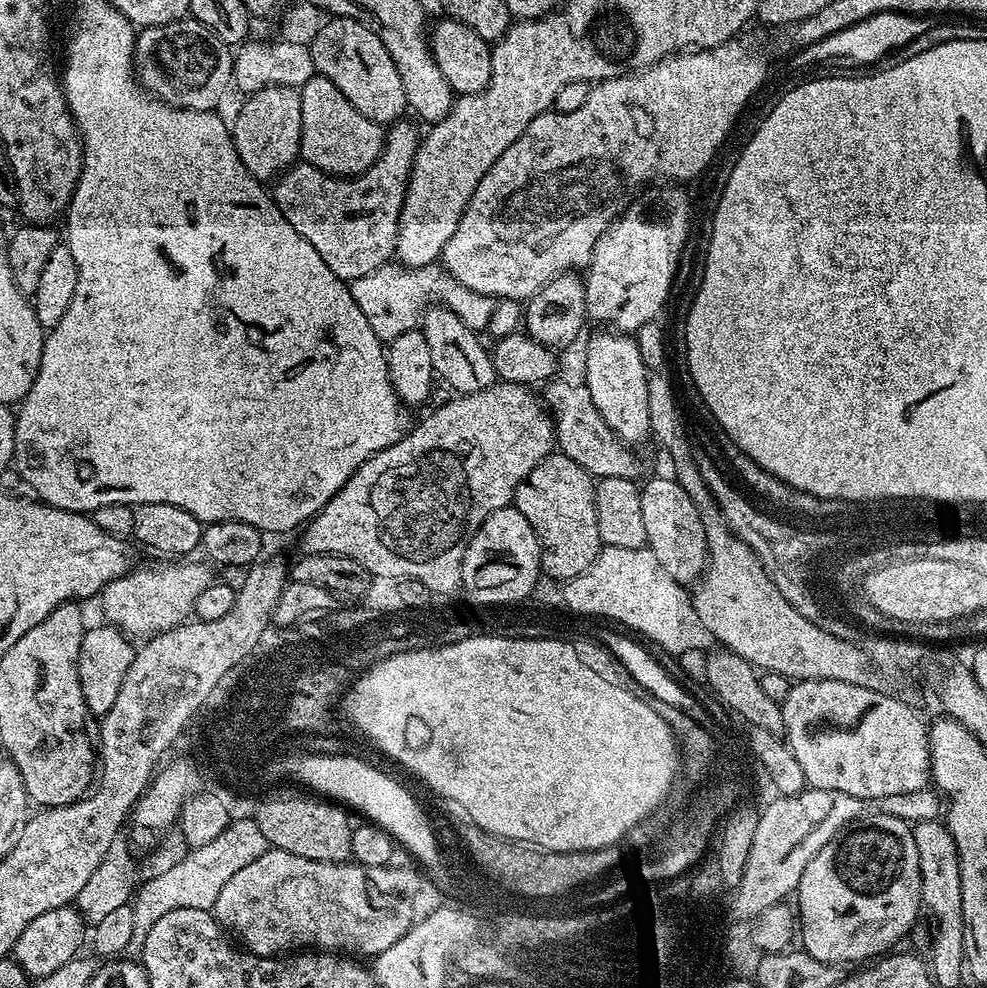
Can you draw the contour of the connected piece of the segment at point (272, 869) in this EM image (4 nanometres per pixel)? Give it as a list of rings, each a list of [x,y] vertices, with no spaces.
[[[269,847],[262,858],[254,858],[250,866],[242,866],[242,870],[238,870],[222,890],[218,890],[218,902],[214,902],[210,911],[221,928],[256,956],[279,957],[301,950],[323,950],[333,954],[351,954],[356,958],[375,958],[382,950],[390,950],[390,946],[394,946],[394,942],[398,942],[398,938],[412,927],[414,911],[409,897],[415,888],[416,875],[399,874],[396,876],[395,899],[392,900],[390,881],[383,875],[373,874],[361,864],[314,862],[310,858],[298,858],[298,854],[286,854],[286,850]]]

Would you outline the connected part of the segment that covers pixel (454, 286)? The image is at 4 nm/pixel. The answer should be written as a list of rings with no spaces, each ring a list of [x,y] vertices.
[[[396,262],[384,264],[378,270],[366,274],[362,278],[351,281],[352,297],[358,302],[358,310],[366,314],[366,322],[370,322],[370,330],[381,342],[397,340],[410,330],[408,324],[408,304],[413,304],[417,310],[429,306],[449,308],[470,330],[477,334],[483,333],[483,328],[496,316],[497,301],[486,294],[478,294],[478,290],[470,290],[451,276],[439,263],[428,264],[424,268],[407,269]]]

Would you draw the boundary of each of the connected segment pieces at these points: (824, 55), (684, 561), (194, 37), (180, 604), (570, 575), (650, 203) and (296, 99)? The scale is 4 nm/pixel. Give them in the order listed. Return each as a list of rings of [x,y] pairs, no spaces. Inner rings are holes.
[[[887,12],[886,14],[875,15],[874,18],[864,19],[856,26],[847,27],[821,42],[812,43],[806,48],[795,51],[788,66],[792,72],[809,68],[817,62],[856,62],[858,64],[870,64],[890,50],[902,47],[928,33],[936,24],[935,17],[906,16],[899,12]]]
[[[671,475],[656,476],[640,488],[647,548],[662,562],[662,570],[685,586],[699,581],[708,562],[708,539],[699,510]]]
[[[185,18],[162,26],[139,29],[136,38],[134,71],[139,83],[151,95],[190,110],[211,112],[233,83],[234,52],[206,26]]]
[[[168,558],[160,563],[164,564],[148,564],[145,568],[133,567],[122,578],[114,578],[114,582],[105,586],[98,597],[100,608],[104,611],[103,619],[112,627],[119,628],[129,638],[147,638],[185,623],[193,615],[198,594],[202,594],[202,590],[206,590],[206,586],[214,582],[211,572],[213,569],[207,563],[199,564],[196,558]]]
[[[559,450],[538,462],[538,466],[534,466],[534,470],[530,470],[526,479],[516,487],[514,506],[524,515],[526,522],[534,526],[536,537],[540,539],[540,567],[545,577],[553,576],[559,582],[573,580],[591,566],[594,558],[598,558],[602,545],[595,510],[595,488],[593,476]]]
[[[649,187],[644,190],[649,192],[641,191],[641,196],[636,201],[633,199],[621,212],[620,217],[596,239],[592,263],[588,265],[583,277],[589,321],[597,320],[600,323],[597,325],[607,326],[620,334],[635,334],[642,326],[653,323],[657,319],[656,315],[666,308],[668,295],[672,293],[676,267],[680,261],[680,251],[692,225],[690,217],[694,204],[690,196],[688,200],[687,194],[680,189],[683,187],[664,187],[668,188]]]
[[[266,84],[257,92],[251,93],[248,100],[236,112],[236,121],[231,121],[232,141],[238,150],[238,158],[250,170],[250,174],[261,182],[271,181],[279,177],[280,173],[287,172],[293,164],[297,163],[300,156],[300,139],[302,138],[302,102],[297,89],[290,86]]]

